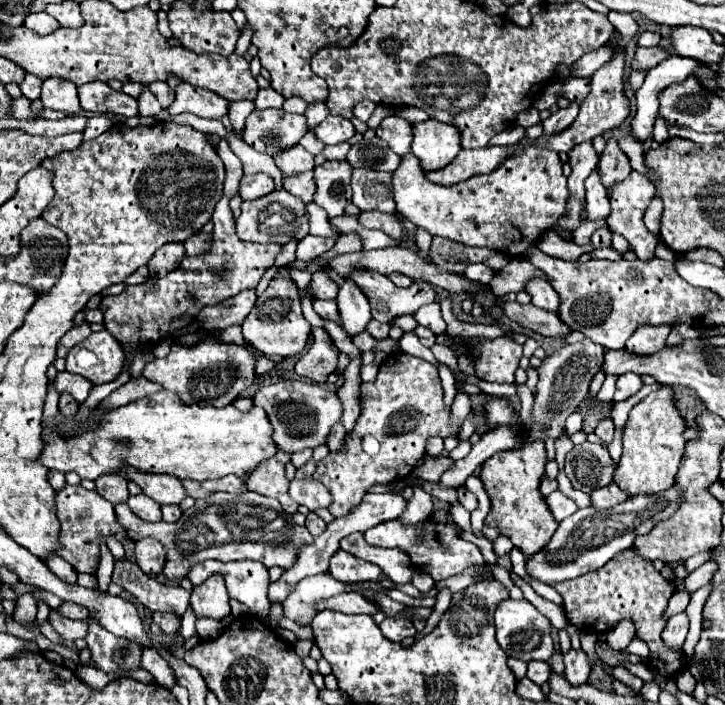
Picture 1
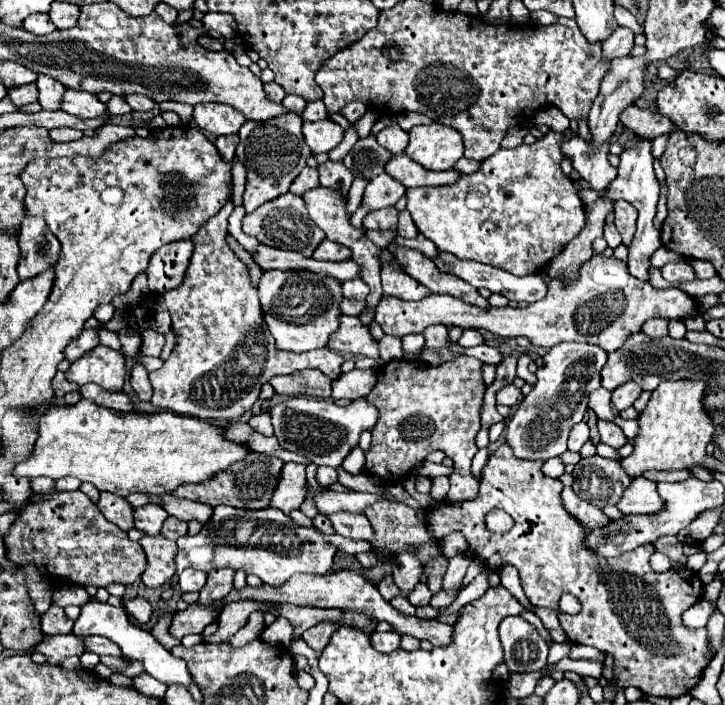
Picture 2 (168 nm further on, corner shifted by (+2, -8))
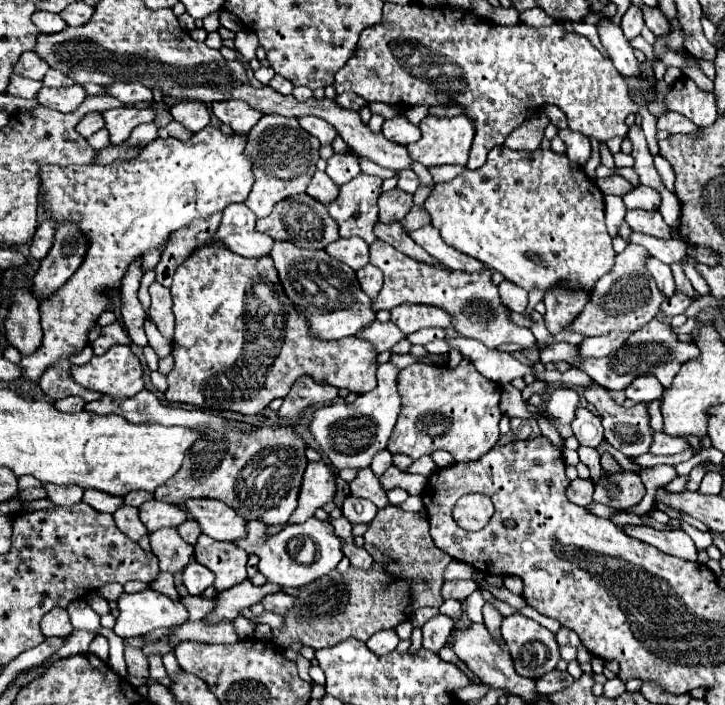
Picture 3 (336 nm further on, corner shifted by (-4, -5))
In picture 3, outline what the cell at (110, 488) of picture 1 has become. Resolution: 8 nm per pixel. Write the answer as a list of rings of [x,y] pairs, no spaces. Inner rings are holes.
[[[123,505],[115,515],[115,523],[123,535],[127,535],[131,541],[139,541],[143,535],[147,535],[147,527],[141,523],[139,513],[135,507]]]

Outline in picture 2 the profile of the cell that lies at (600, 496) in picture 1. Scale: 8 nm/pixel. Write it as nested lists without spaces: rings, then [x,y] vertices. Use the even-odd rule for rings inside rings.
[[[647,478],[633,480],[627,492],[617,502],[617,508],[623,514],[649,514],[663,508],[663,502],[659,500],[659,494],[655,492],[655,482]]]

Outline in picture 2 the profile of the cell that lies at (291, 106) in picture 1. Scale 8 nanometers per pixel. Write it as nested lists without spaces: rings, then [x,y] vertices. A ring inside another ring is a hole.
[[[295,94],[285,96],[281,104],[283,104],[283,108],[287,108],[289,112],[303,112],[305,106],[307,106],[307,102],[305,102],[301,96],[295,96]]]

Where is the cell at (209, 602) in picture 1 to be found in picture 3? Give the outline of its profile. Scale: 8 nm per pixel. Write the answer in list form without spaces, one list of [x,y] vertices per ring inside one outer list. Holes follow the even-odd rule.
[[[201,535],[195,545],[195,561],[215,573],[213,587],[225,591],[247,579],[247,553],[231,541],[215,541]]]

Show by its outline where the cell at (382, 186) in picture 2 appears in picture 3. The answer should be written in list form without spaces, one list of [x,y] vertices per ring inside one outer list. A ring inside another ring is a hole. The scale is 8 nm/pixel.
[[[405,169],[405,171],[399,173],[399,185],[397,187],[403,189],[403,191],[407,191],[407,193],[415,193],[417,187],[419,187],[419,177],[413,171]]]

